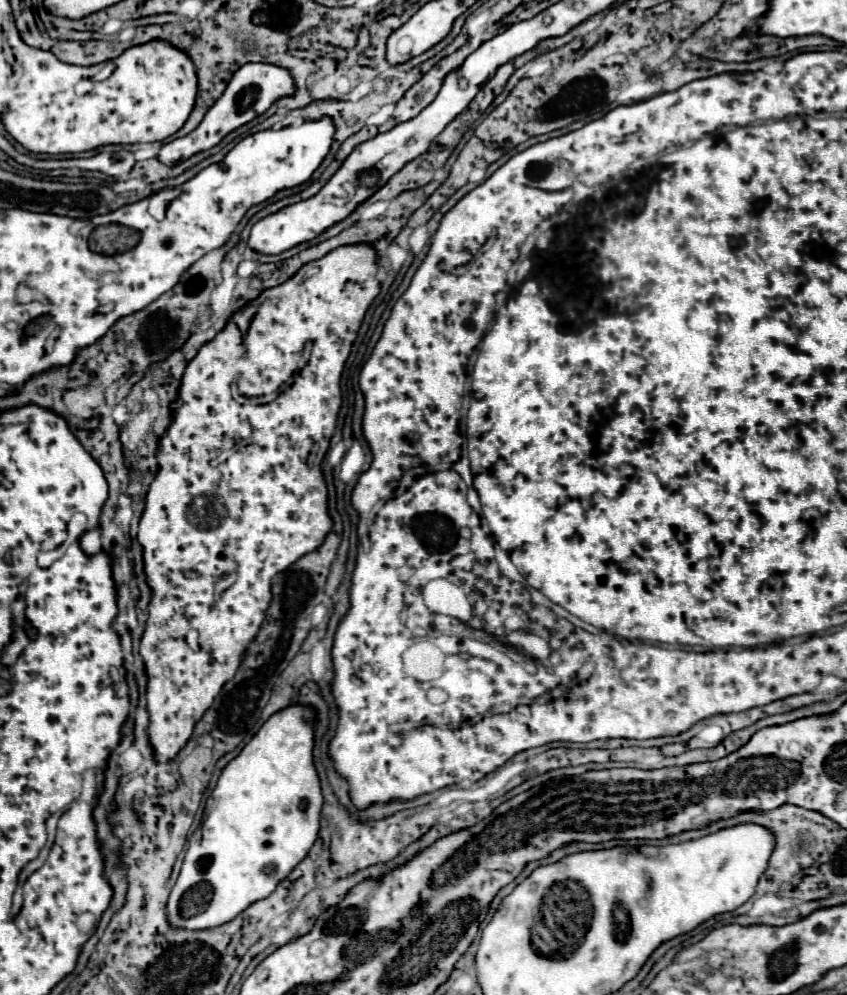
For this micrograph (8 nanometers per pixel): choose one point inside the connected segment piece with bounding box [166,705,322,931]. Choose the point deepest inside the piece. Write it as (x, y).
(261, 820)

